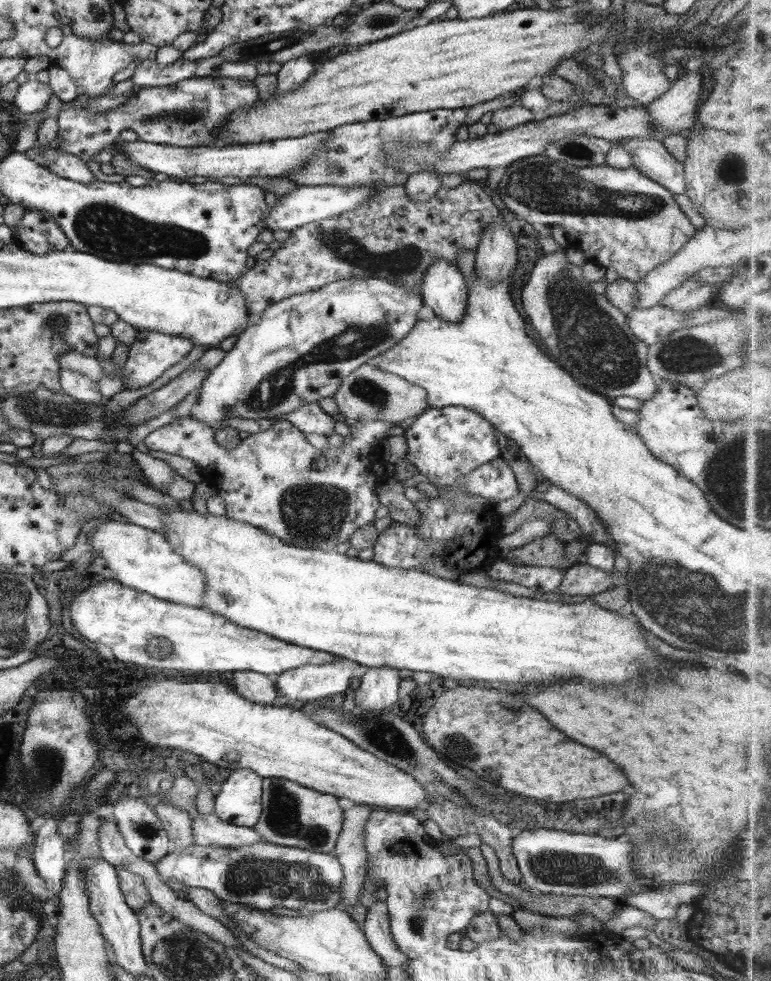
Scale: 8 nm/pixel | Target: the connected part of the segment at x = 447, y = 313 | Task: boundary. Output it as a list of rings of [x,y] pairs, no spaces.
[[[436,259],[424,271],[420,293],[423,304],[430,306],[444,321],[462,321],[468,303],[466,279],[456,263]]]

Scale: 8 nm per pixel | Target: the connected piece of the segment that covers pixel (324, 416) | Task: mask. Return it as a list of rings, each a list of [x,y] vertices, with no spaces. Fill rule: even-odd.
[[[303,403],[300,408],[283,414],[280,418],[291,422],[304,434],[316,432],[316,434],[329,436],[332,432],[336,432],[336,420],[332,415],[328,415],[318,403]]]

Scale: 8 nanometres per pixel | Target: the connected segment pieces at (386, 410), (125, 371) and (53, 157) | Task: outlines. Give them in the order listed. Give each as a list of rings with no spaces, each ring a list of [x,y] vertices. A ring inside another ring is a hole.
[[[369,362],[352,371],[341,382],[333,397],[340,414],[350,422],[384,420],[399,424],[408,417],[422,414],[428,407],[427,392],[423,388]]]
[[[138,329],[136,339],[129,346],[128,359],[122,368],[123,388],[128,390],[140,389],[160,378],[163,372],[184,359],[195,346],[190,338],[178,335],[158,333],[152,329]]]
[[[45,148],[42,152],[42,162],[59,177],[82,184],[96,181],[86,162],[72,154],[61,152],[59,148]]]

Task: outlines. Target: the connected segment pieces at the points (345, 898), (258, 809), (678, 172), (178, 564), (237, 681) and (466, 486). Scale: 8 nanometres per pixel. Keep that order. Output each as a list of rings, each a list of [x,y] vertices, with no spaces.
[[[354,804],[343,811],[343,827],[340,831],[334,851],[331,853],[344,870],[340,885],[340,903],[337,909],[346,911],[356,904],[360,905],[362,886],[366,877],[367,858],[364,847],[364,825],[372,808],[366,804]]]
[[[250,768],[231,769],[230,775],[222,784],[220,793],[215,796],[214,814],[224,822],[236,826],[253,828],[263,811],[262,806],[263,778]]]
[[[636,138],[622,140],[618,143],[619,146],[624,146],[630,156],[633,157],[633,166],[644,173],[644,176],[655,180],[658,184],[664,185],[664,188],[670,190],[674,194],[686,195],[686,179],[684,176],[683,162],[678,161],[672,154],[663,146],[662,142],[650,138]]]
[[[110,518],[97,519],[90,534],[90,546],[94,549],[91,559],[99,558],[115,575],[115,580],[139,592],[189,607],[204,607],[203,572],[187,564],[172,549],[172,544],[161,532],[151,531],[138,524],[118,522]]]
[[[236,672],[232,676],[235,692],[245,700],[260,705],[272,705],[278,696],[274,677],[257,672]]]
[[[502,456],[462,475],[460,488],[487,499],[508,500],[520,491],[516,476]]]

